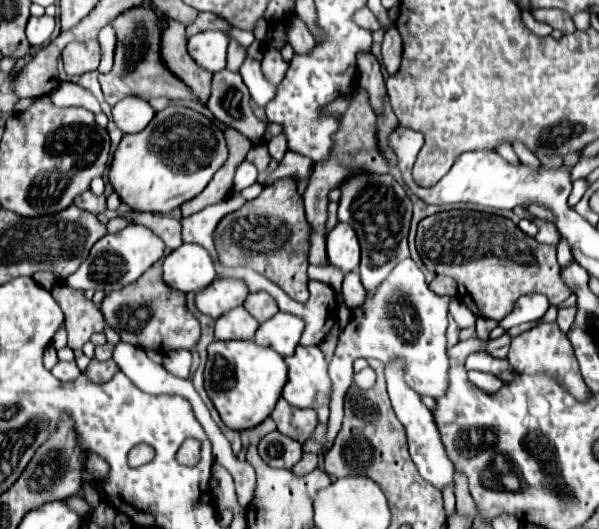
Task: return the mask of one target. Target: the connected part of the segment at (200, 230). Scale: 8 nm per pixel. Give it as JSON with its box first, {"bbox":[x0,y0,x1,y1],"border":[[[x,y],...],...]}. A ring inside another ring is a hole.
{"bbox":[182,193,246,257],"border":[[[234,193],[230,199],[216,203],[216,205],[208,205],[206,209],[182,219],[184,243],[204,245],[204,249],[208,249],[208,253],[212,253],[212,257],[216,257],[216,249],[214,249],[214,241],[212,241],[216,225],[220,223],[220,219],[224,215],[238,211],[244,203],[246,203],[246,199],[242,197],[242,193]]]}

